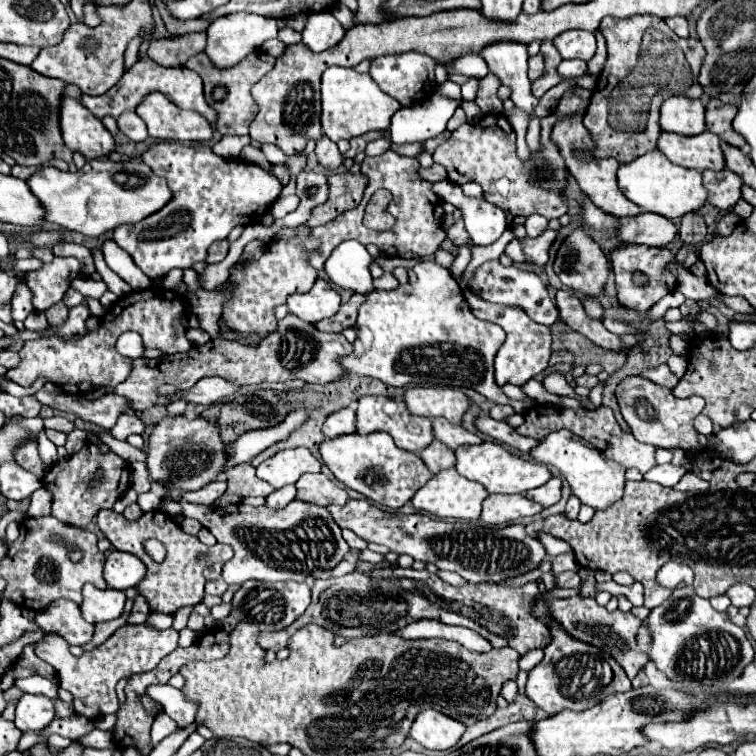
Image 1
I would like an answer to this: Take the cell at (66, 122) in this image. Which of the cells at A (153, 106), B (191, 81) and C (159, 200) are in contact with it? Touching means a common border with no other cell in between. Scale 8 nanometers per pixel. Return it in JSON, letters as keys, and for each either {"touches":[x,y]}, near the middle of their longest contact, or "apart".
{"A":"apart","B":{"touches":[90,111]},"C":{"touches":[97,157]}}

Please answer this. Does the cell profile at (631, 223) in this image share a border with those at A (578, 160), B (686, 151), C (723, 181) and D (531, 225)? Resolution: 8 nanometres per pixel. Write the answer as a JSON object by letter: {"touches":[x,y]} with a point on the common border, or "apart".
{"A":{"touches":[631,215]},"B":"apart","C":"apart","D":"apart"}

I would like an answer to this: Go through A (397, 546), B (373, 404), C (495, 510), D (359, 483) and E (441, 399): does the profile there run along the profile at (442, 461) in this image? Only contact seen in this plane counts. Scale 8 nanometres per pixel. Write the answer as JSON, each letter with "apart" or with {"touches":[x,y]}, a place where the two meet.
{"A":"apart","B":{"touches":[425,446]},"C":"apart","D":{"touches":[425,463]},"E":"apart"}

